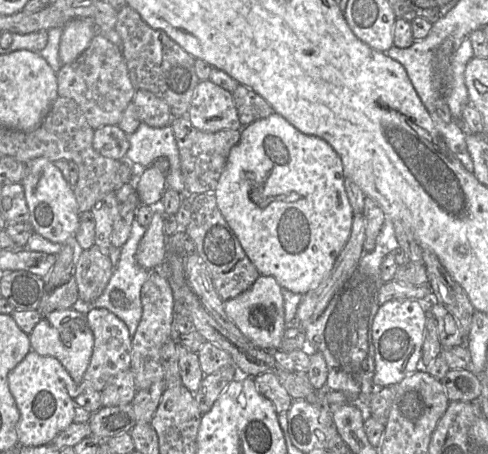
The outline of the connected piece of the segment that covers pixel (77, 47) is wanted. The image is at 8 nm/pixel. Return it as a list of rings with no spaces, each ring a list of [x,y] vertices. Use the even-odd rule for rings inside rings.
[[[73,19],[63,27],[59,57],[62,66],[74,62],[97,33],[92,19]]]

